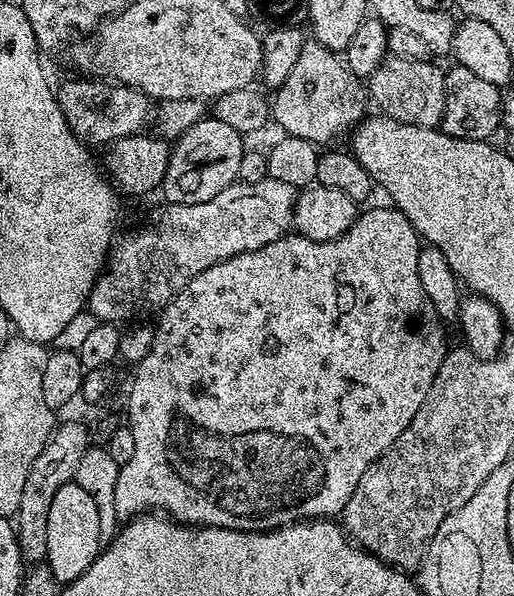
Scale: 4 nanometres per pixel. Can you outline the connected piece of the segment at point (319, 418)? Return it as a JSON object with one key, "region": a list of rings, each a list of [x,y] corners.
{"region":[[[375,206],[372,210],[364,209],[355,223],[346,230],[337,240],[328,242],[314,242],[308,238],[298,236],[284,236],[273,244],[265,244],[259,250],[245,252],[241,256],[233,256],[229,260],[221,260],[213,264],[213,268],[205,268],[201,276],[193,276],[189,284],[181,293],[176,294],[173,301],[163,307],[158,315],[159,326],[154,327],[155,339],[152,342],[148,355],[134,367],[135,379],[131,382],[131,395],[127,398],[127,418],[134,435],[134,455],[129,456],[119,468],[117,476],[117,496],[115,497],[115,517],[119,520],[130,520],[140,517],[148,512],[162,512],[170,516],[174,521],[189,526],[216,526],[217,528],[229,528],[230,530],[249,530],[262,532],[264,530],[279,530],[283,526],[292,526],[295,522],[308,520],[327,520],[332,516],[342,515],[349,496],[353,496],[353,488],[365,476],[365,472],[372,464],[378,462],[379,457],[394,446],[396,440],[405,432],[405,428],[417,416],[417,408],[425,404],[425,396],[429,396],[429,388],[433,388],[433,380],[443,363],[443,357],[447,355],[449,343],[447,334],[443,331],[444,319],[435,311],[435,305],[425,296],[425,288],[421,288],[421,276],[417,270],[421,239],[419,233],[409,224],[409,220],[400,210],[387,206]]]}

